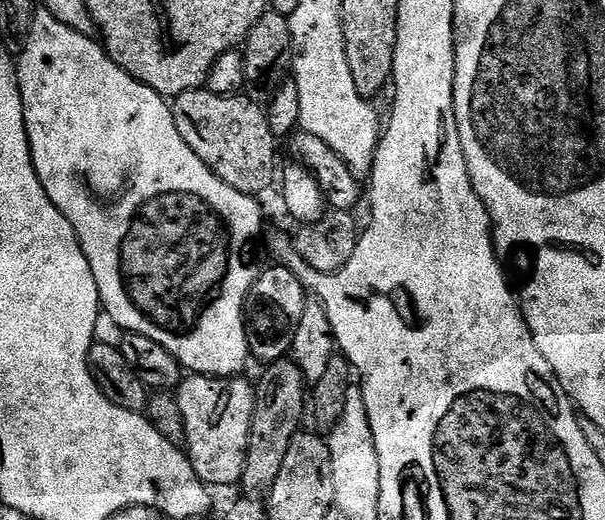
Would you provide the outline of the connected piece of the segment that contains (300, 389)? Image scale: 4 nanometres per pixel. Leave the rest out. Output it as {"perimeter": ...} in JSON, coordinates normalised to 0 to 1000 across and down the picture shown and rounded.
{"perimeter":[[[466,690],[440,700],[436,710],[431,735],[423,735],[421,740],[415,837],[395,927],[397,938],[405,938],[412,952],[443,950],[468,898],[468,883],[474,875],[474,860],[481,860],[481,844],[499,831],[498,800],[502,794],[506,800],[507,794],[507,735],[498,708],[483,690]]]}

